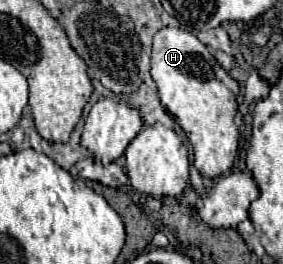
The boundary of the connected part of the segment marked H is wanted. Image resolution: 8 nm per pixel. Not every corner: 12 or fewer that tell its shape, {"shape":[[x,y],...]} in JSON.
{"shape":[[167,26],[151,62],[161,104],[205,178],[239,148],[239,82]]}

